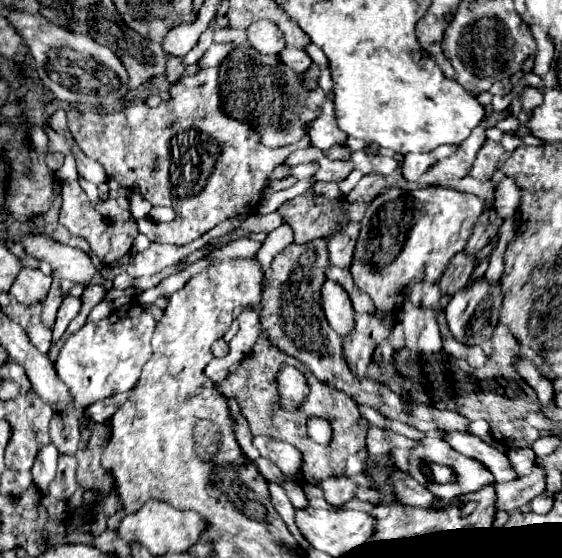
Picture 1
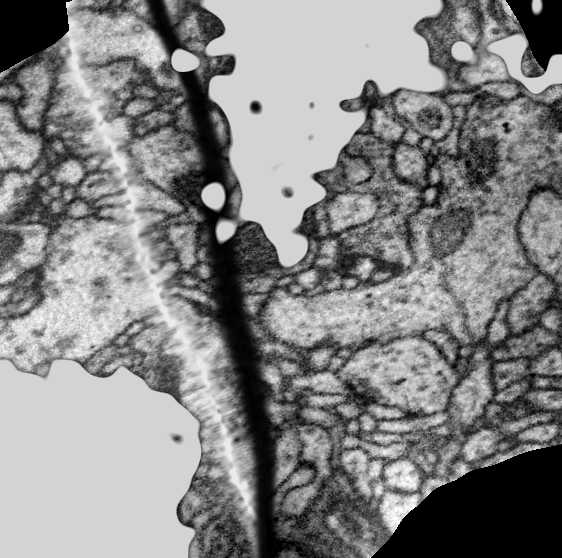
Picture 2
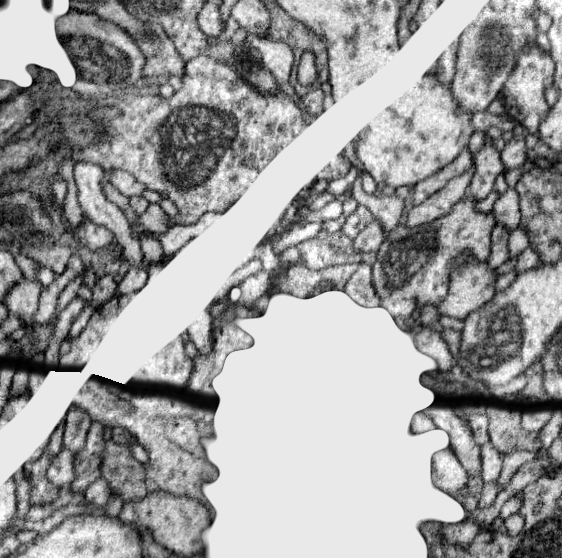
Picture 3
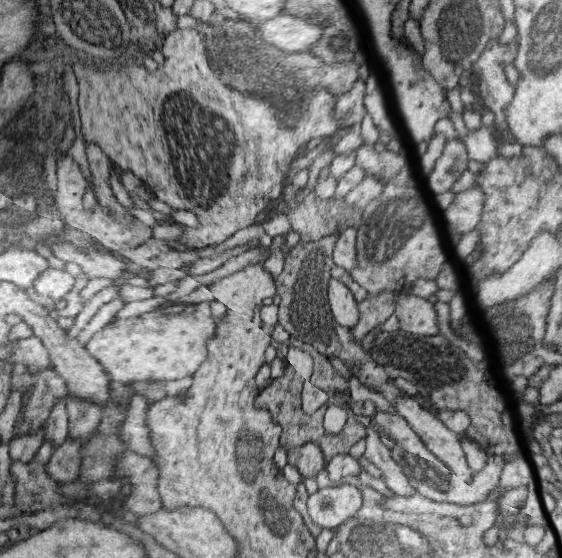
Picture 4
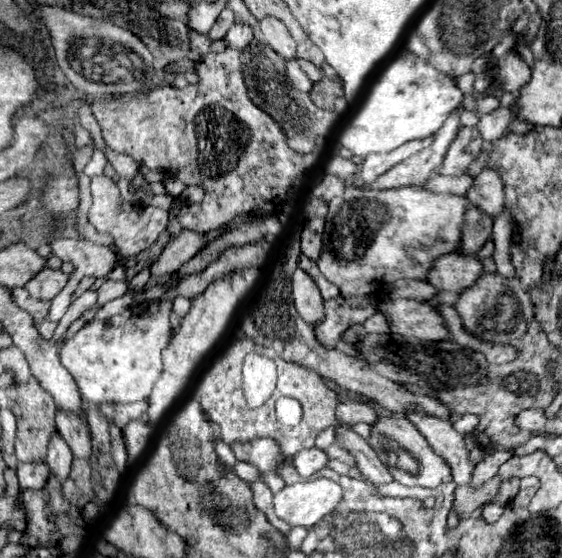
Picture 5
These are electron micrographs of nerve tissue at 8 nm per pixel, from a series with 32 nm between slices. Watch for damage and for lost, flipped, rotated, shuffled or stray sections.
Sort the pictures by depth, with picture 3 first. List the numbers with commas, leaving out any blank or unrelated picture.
3, 2, 4, 5, 1

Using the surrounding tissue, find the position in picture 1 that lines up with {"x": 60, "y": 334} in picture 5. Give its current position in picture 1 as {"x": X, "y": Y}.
{"x": 55, "y": 345}

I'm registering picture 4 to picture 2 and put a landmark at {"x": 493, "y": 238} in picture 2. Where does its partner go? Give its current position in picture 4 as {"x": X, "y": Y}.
{"x": 220, "y": 487}

